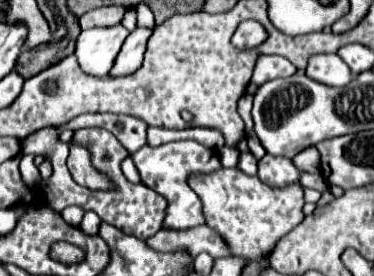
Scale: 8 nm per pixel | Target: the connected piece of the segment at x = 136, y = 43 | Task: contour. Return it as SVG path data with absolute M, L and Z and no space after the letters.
M136 27L128 35L128 39L124 41L124 47L122 47L120 55L116 57L116 63L114 63L112 71L110 71L110 75L128 75L128 73L134 73L142 65L144 51L146 51L150 35L152 35L152 29Z

